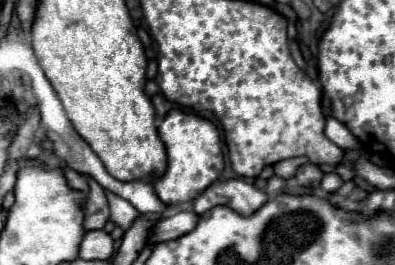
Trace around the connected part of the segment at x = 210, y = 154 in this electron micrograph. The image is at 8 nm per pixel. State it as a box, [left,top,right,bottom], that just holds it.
[153,108,225,204]

